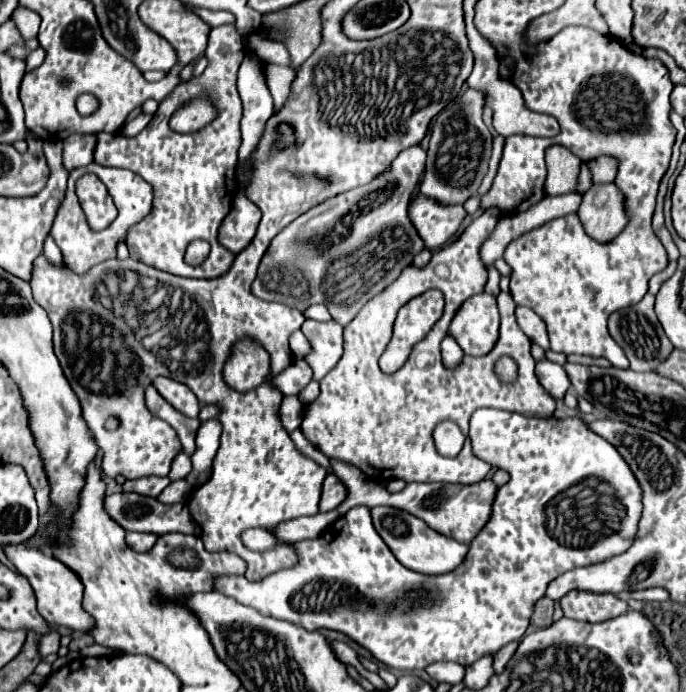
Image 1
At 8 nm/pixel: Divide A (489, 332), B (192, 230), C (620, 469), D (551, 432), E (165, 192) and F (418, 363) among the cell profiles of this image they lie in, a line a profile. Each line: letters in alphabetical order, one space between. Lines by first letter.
A
B E
C D
F

